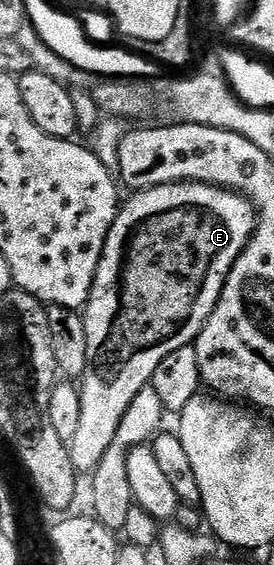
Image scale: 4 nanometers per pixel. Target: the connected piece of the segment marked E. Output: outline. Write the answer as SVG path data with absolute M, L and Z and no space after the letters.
M172 182L136 191L129 197L133 198L126 202L124 199L107 232L89 300L83 307L87 328L87 368L79 380L83 408L75 436L67 443L71 464L78 474L93 472L103 460L104 453L115 440L124 413L140 390L152 383L155 368L159 368L171 352L196 343L223 292L235 260L239 260L257 226L257 212L252 202L221 186Z

